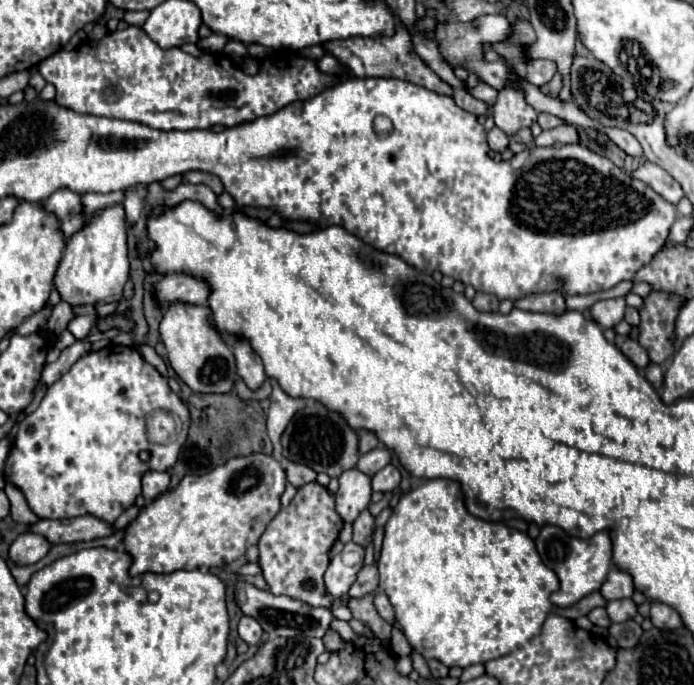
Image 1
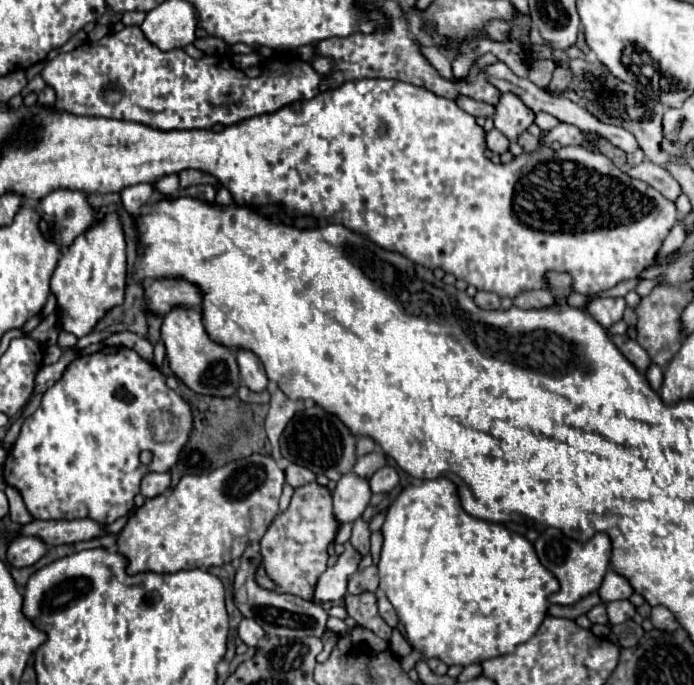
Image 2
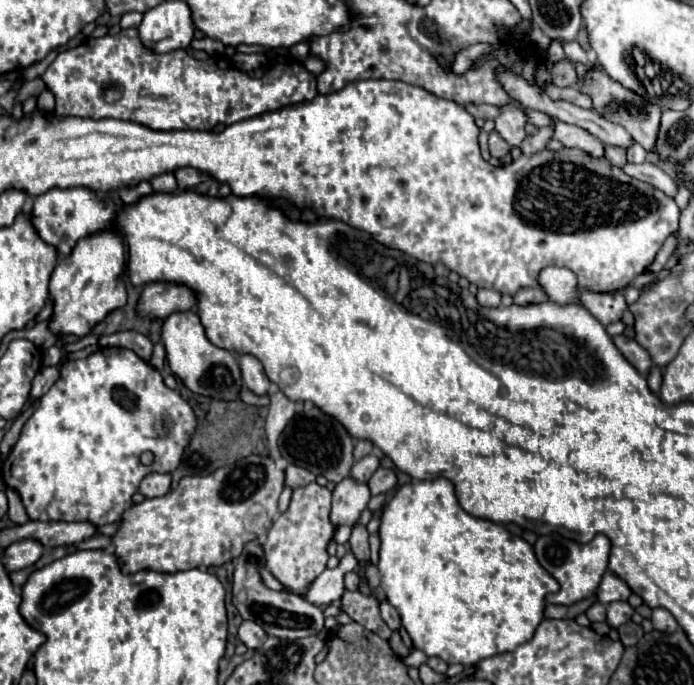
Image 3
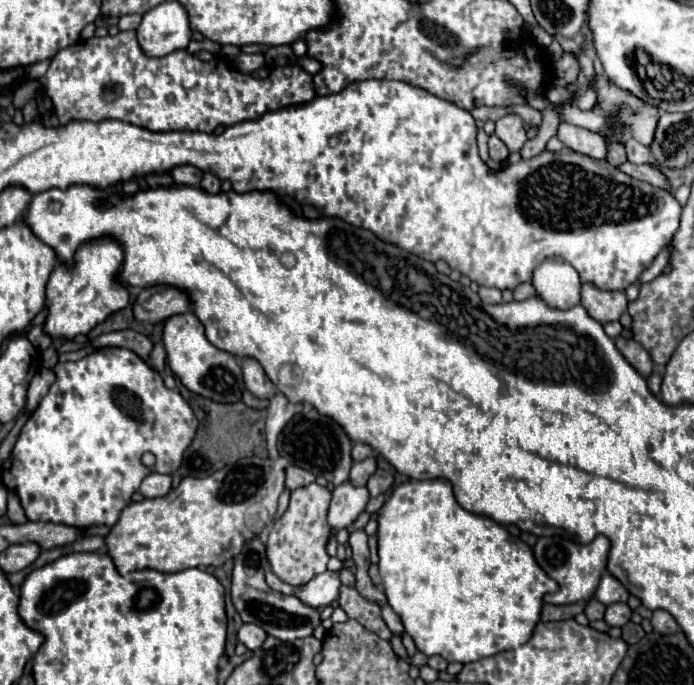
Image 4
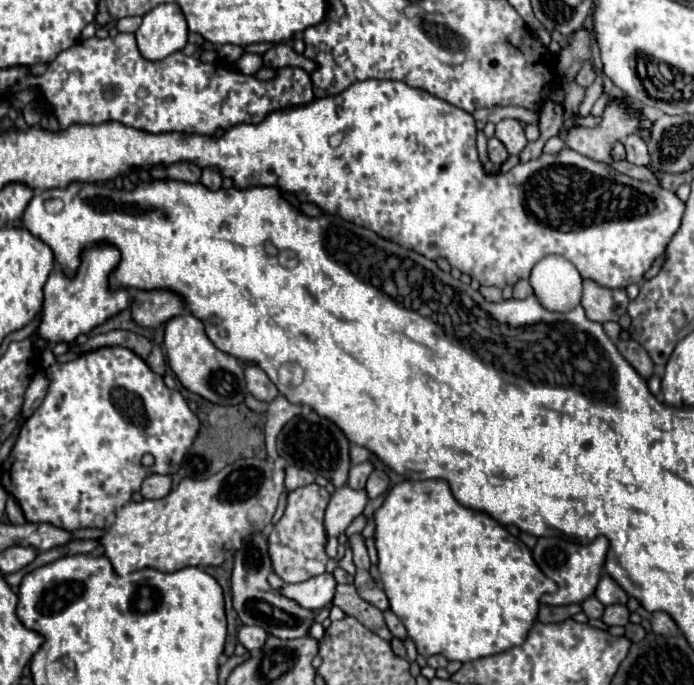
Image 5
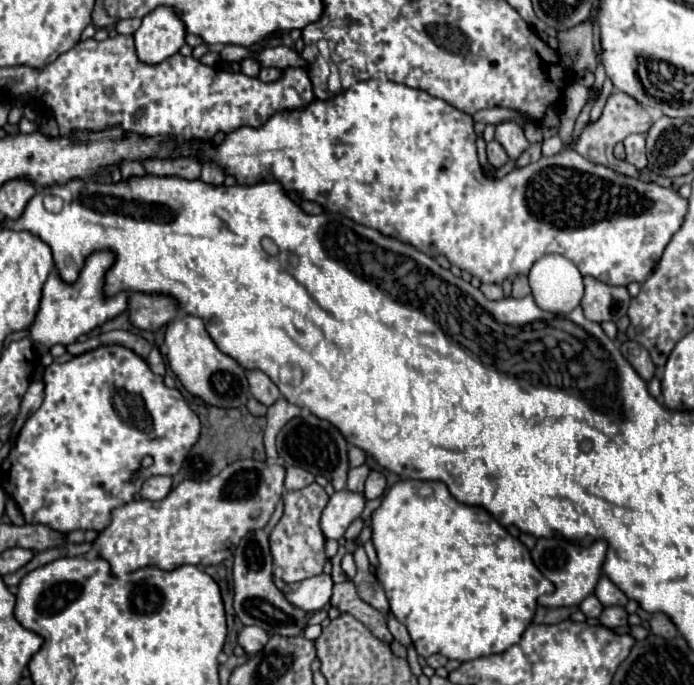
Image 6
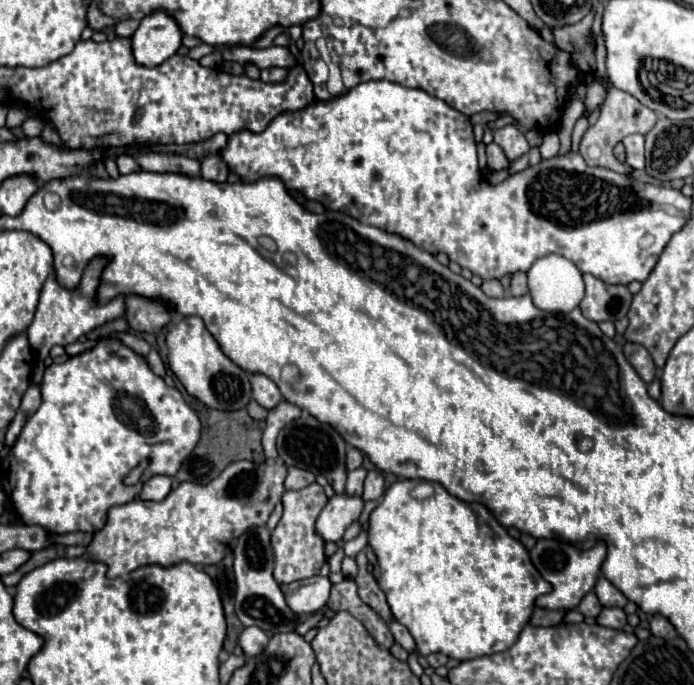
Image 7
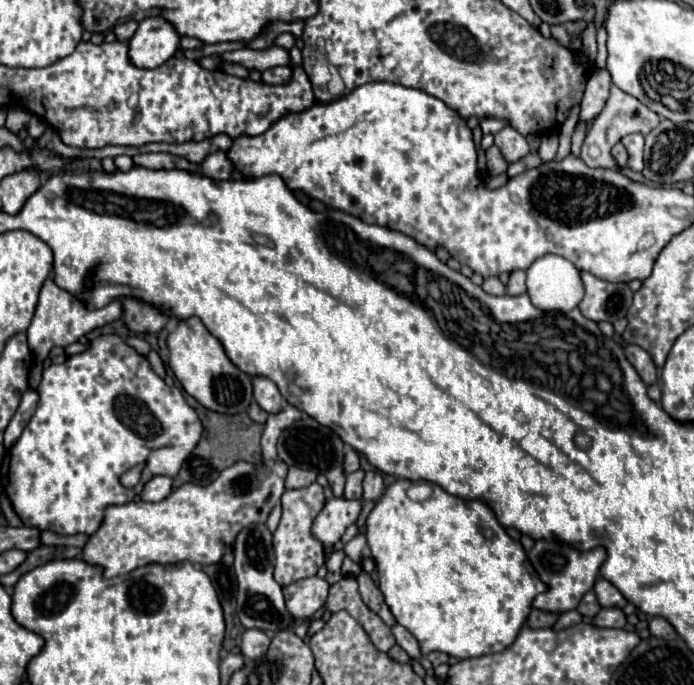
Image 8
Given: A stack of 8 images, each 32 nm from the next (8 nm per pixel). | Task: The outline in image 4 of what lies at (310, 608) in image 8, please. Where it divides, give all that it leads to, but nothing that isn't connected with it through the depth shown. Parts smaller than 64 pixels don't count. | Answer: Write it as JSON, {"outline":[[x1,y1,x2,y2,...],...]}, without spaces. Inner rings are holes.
{"outline":[[326,570,320,576,312,578,308,584,304,584,304,588,292,588,290,584,276,580,276,576,272,576,272,572,268,572,266,584,278,592,298,596,302,602,306,602,308,606,314,606,314,608,324,608,324,606,330,606,332,602,336,602,338,594,340,594,340,586,342,586,340,570,336,570,336,572]]}

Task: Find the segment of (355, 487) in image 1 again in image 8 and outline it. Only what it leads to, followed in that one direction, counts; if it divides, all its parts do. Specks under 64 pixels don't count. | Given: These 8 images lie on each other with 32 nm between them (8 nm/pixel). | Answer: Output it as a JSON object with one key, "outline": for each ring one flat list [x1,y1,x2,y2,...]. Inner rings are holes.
{"outline":[[340,496,340,498,328,500,322,512,318,514,318,518,314,520,314,526,312,526,314,536,324,546,336,544,342,538,344,530,358,520,360,510,362,510,362,500,356,500,356,498,348,500]]}

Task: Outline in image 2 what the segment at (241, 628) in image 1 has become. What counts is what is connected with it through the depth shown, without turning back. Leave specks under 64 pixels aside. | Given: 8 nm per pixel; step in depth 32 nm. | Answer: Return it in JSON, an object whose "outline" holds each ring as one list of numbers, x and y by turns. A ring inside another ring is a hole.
{"outline":[[242,618,240,626,238,626,238,636,248,644,248,646,258,646,264,638,264,630,260,628,260,624,256,624,256,620,252,618]]}

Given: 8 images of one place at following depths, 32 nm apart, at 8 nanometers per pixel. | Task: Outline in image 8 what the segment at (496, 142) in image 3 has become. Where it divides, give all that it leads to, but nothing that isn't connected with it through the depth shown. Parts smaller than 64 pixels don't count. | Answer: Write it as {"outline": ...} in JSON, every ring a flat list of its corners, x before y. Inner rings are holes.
{"outline":[[490,146,486,150,486,158,488,158,488,172,490,174,502,174,502,172,508,170,508,162,504,160,498,146]]}

